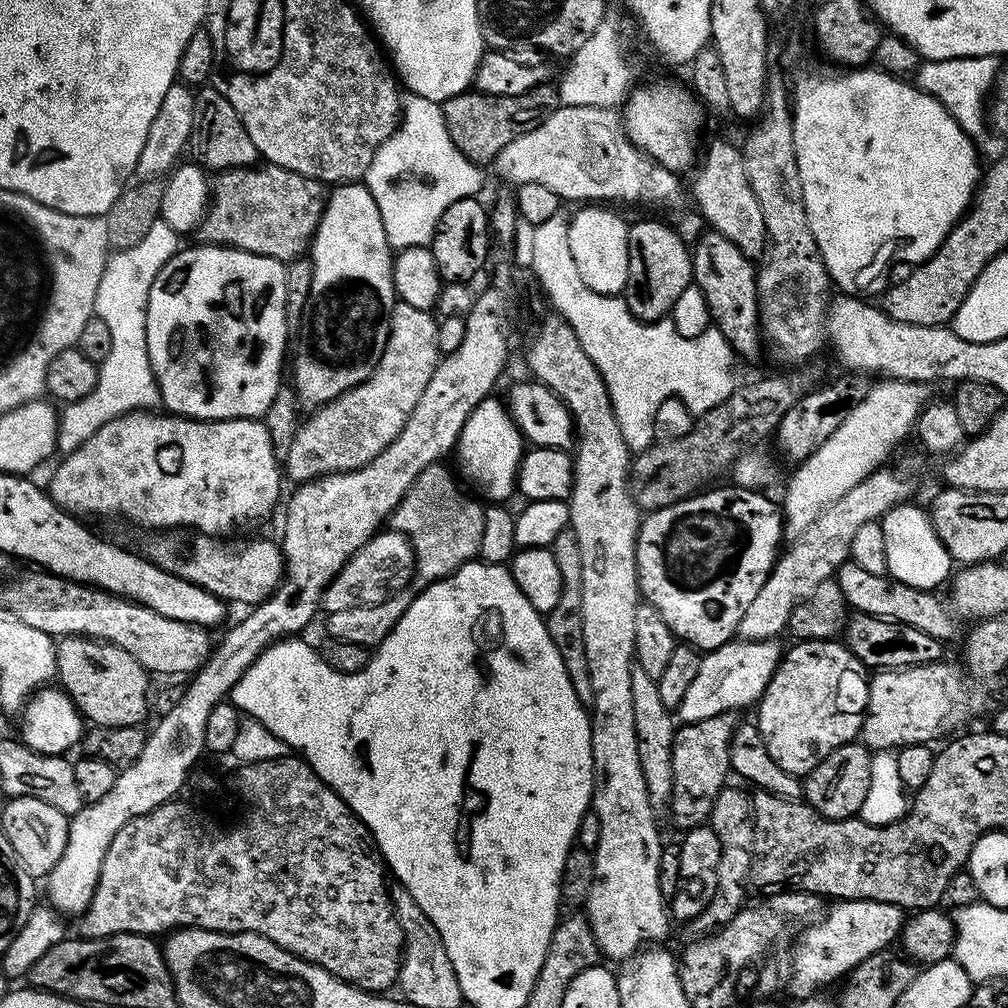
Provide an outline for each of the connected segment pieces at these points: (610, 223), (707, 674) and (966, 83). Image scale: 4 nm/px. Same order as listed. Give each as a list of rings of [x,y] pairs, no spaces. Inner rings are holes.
[[[580,206],[576,213],[571,213],[568,225],[568,245],[574,258],[574,266],[578,266],[578,274],[590,290],[603,296],[621,295],[628,277],[628,226],[629,221],[623,220],[616,212],[611,212],[608,206]]]
[[[733,638],[721,648],[707,653],[701,659],[694,683],[686,690],[686,698],[682,698],[678,709],[679,719],[683,723],[693,724],[702,722],[702,718],[714,718],[723,712],[736,712],[747,704],[755,705],[764,695],[770,678],[781,662],[780,642],[776,638],[770,640]]]
[[[967,56],[953,60],[924,60],[914,73],[914,83],[921,92],[930,94],[962,126],[962,130],[972,139],[979,139],[986,124],[986,104],[984,95],[993,91],[997,83],[1001,61],[995,56]]]

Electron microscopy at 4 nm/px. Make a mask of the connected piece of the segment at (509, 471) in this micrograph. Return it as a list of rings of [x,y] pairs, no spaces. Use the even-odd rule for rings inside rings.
[[[489,398],[474,409],[470,418],[466,418],[466,426],[462,426],[454,456],[460,459],[460,468],[465,478],[477,488],[475,491],[485,501],[504,502],[511,492],[517,491],[516,474],[525,451],[526,441],[520,434],[519,426],[512,421],[511,412],[501,401],[499,404],[496,398]]]

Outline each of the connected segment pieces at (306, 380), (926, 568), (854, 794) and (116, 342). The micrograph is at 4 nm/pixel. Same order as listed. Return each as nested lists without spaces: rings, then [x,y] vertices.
[[[345,182],[327,193],[324,212],[311,240],[310,259],[312,285],[308,305],[298,321],[300,341],[296,344],[296,377],[290,384],[297,401],[315,410],[370,376],[386,350],[388,333],[392,331],[392,308],[398,303],[392,277],[394,249],[386,238],[378,202],[374,202],[367,183]]]
[[[899,504],[885,513],[882,519],[886,534],[887,575],[906,586],[936,590],[944,579],[945,583],[953,575],[954,561],[944,543],[938,538],[931,515],[925,509],[923,512],[922,509],[915,508],[913,504]]]
[[[853,742],[838,746],[838,750],[830,750],[814,770],[802,780],[803,799],[818,814],[828,820],[851,820],[859,817],[862,802],[866,802],[866,793],[870,790],[870,766],[873,749],[862,742]]]
[[[159,219],[154,222],[154,226],[150,226],[150,230],[146,230],[140,242],[109,255],[98,282],[94,314],[102,318],[110,330],[110,355],[98,365],[97,384],[90,394],[63,405],[56,425],[56,446],[61,453],[78,450],[78,446],[82,446],[90,434],[122,414],[152,410],[160,404],[160,388],[156,384],[156,375],[146,350],[146,306],[150,298],[150,286],[154,286],[154,278],[158,278],[158,270],[162,270],[162,266],[166,266],[166,262],[170,262],[170,258],[180,251],[180,240],[181,233]]]

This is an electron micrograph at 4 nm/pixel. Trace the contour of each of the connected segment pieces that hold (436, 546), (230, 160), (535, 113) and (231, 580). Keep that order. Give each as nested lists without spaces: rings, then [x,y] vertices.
[[[441,462],[426,466],[426,470],[418,474],[410,490],[406,490],[402,502],[390,517],[391,527],[407,536],[415,552],[415,572],[410,586],[404,587],[380,604],[342,610],[341,613],[327,613],[327,635],[331,639],[356,644],[363,650],[375,649],[394,630],[402,614],[406,614],[417,592],[426,591],[434,581],[446,579],[463,564],[473,563],[479,557],[485,505],[475,495],[467,496],[456,485],[456,480],[446,465],[447,463]]]
[[[204,86],[195,93],[194,126],[188,139],[187,151],[192,152],[191,159],[201,168],[212,174],[219,174],[231,168],[251,168],[261,159],[259,150],[254,146],[242,118],[222,94],[211,86]]]
[[[545,82],[526,90],[526,94],[513,96],[495,96],[469,90],[444,101],[442,107],[446,130],[450,130],[454,146],[458,146],[458,150],[462,150],[462,154],[466,154],[466,158],[474,163],[487,166],[495,161],[502,149],[514,142],[514,138],[546,122],[546,118],[550,118],[550,114],[561,107],[561,102],[556,84]]]
[[[190,528],[152,530],[138,547],[139,555],[154,566],[182,578],[186,582],[205,588],[225,602],[237,600],[240,604],[255,606],[271,596],[286,575],[281,545],[272,540],[248,540],[239,548],[227,544],[227,539],[212,534],[196,534]]]

